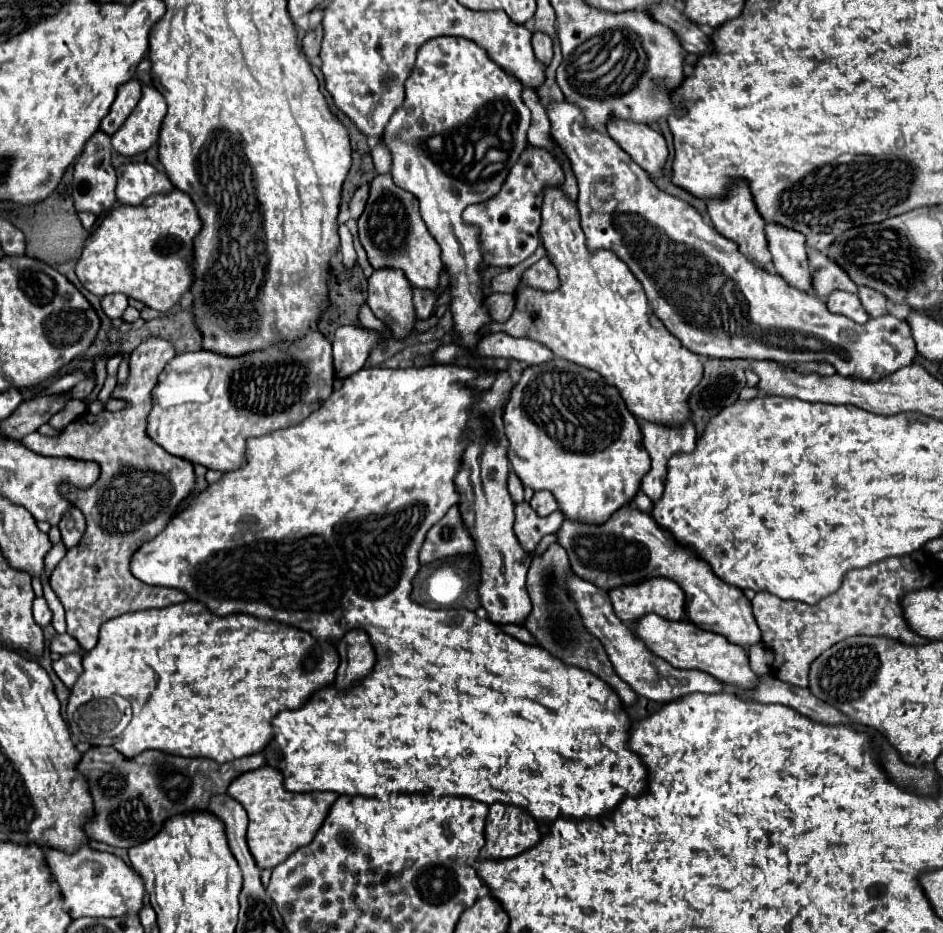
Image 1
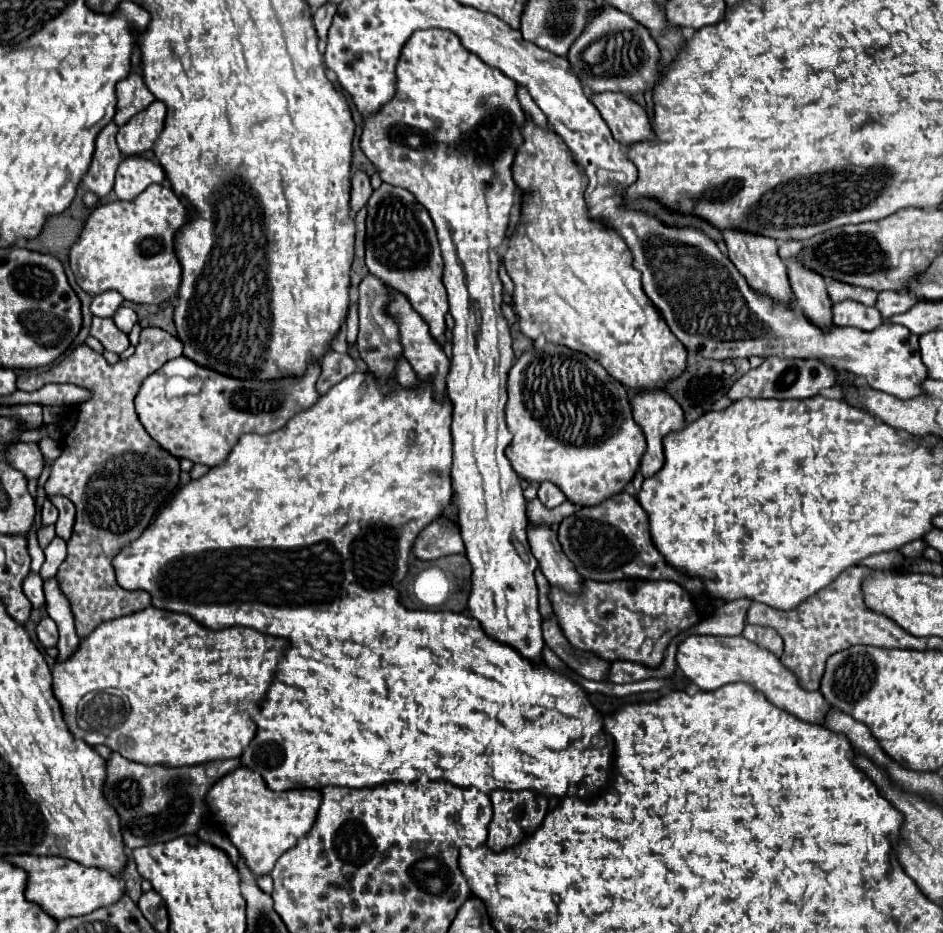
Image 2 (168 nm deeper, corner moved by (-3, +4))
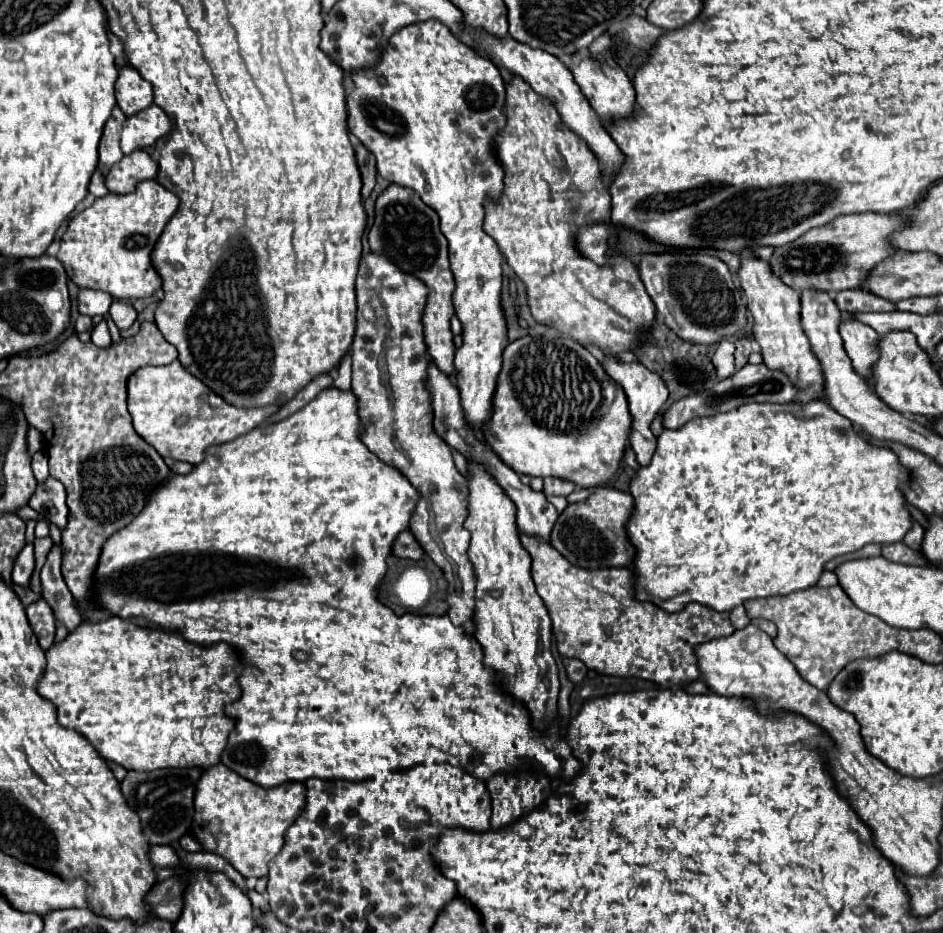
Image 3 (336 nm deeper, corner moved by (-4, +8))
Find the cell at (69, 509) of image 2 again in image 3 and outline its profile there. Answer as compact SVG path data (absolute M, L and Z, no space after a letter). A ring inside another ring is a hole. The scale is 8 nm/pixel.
M49 476L45 482L37 484L35 494L29 498L29 506L51 520L59 530L65 528L69 508L65 504L65 486L59 480Z

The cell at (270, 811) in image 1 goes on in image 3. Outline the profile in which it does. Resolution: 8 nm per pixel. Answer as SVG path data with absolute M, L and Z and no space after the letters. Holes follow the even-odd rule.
M209 766L197 782L195 814L189 834L205 852L223 856L243 878L267 876L267 864L283 848L283 834L303 810L305 788L301 782L285 782L275 788L259 788L241 776L235 776L227 766Z

